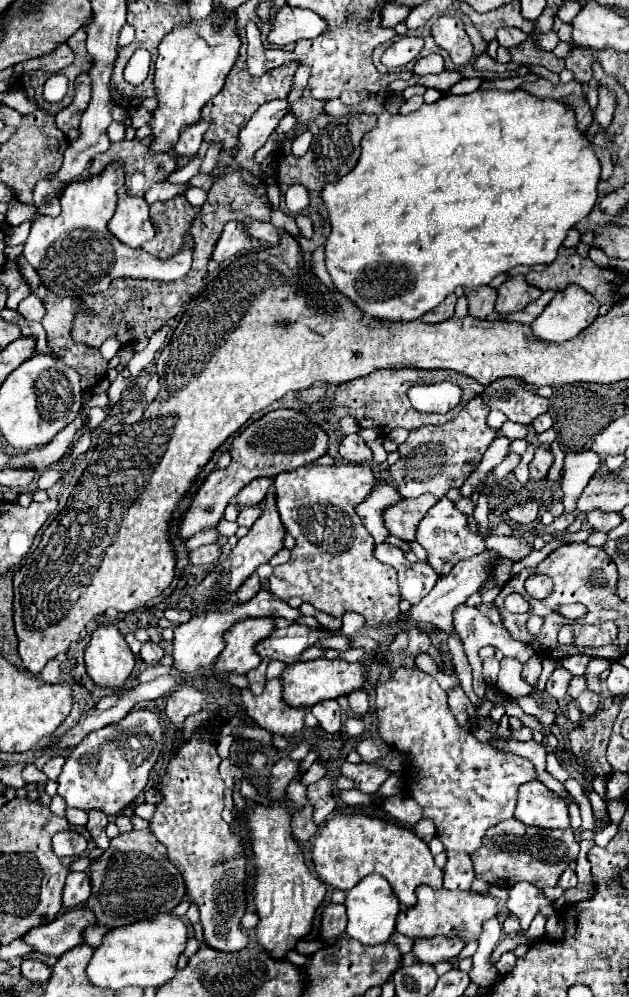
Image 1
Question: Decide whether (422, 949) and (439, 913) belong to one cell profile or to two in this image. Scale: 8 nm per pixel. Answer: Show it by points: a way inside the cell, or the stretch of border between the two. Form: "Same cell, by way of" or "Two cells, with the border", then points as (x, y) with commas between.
Two cells, with the border (413, 939), (417, 939), (419, 937), (424, 937), (425, 939), (432, 939), (433, 937), (442, 935), (451, 939), (461, 940), (465, 945)

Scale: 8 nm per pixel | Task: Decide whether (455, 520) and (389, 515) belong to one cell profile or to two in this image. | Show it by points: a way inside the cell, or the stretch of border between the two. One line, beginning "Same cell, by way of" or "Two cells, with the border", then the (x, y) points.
Two cells, with the border (415, 541), (416, 528), (420, 520), (424, 519), (428, 510), (434, 504), (437, 504), (439, 499)

